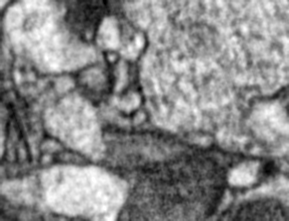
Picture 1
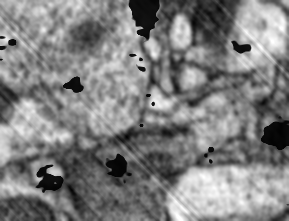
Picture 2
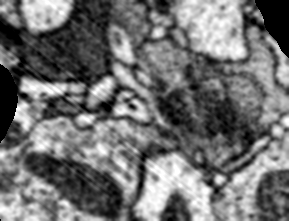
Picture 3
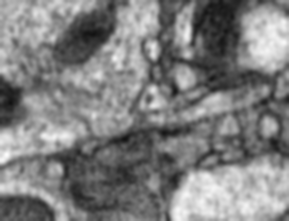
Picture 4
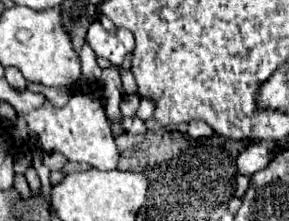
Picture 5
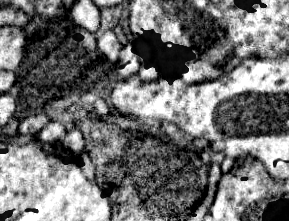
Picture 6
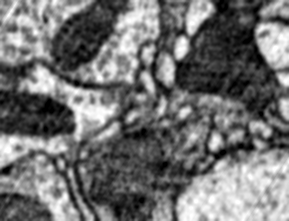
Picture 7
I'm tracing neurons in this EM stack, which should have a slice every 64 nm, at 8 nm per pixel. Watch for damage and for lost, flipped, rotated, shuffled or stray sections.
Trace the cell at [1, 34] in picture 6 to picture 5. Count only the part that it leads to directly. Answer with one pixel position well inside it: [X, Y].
[32, 42]

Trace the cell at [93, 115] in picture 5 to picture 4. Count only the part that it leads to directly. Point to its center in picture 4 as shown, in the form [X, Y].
[228, 128]

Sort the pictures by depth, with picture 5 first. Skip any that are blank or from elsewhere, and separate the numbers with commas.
5, 1, 2, 4, 3, 7, 6

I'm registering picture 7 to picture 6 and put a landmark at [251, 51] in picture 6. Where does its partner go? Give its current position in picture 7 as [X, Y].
[37, 51]

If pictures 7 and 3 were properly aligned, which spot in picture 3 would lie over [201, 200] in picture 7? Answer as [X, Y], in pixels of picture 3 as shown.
[217, 34]

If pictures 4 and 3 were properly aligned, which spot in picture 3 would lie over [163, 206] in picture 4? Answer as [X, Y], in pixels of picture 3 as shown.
[233, 69]

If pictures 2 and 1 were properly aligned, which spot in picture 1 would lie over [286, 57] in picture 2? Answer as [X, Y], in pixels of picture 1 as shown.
[2, 57]

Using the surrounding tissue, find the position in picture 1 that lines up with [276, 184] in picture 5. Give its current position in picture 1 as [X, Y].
[263, 204]

